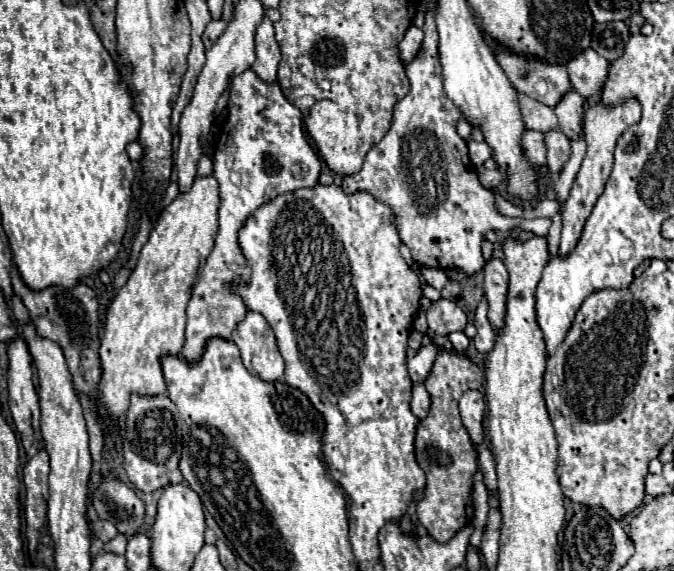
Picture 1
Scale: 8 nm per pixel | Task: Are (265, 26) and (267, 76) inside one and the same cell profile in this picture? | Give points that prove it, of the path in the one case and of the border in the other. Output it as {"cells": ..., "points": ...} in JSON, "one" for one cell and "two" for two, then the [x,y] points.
{"cells":"one","points":[[265,57]]}

